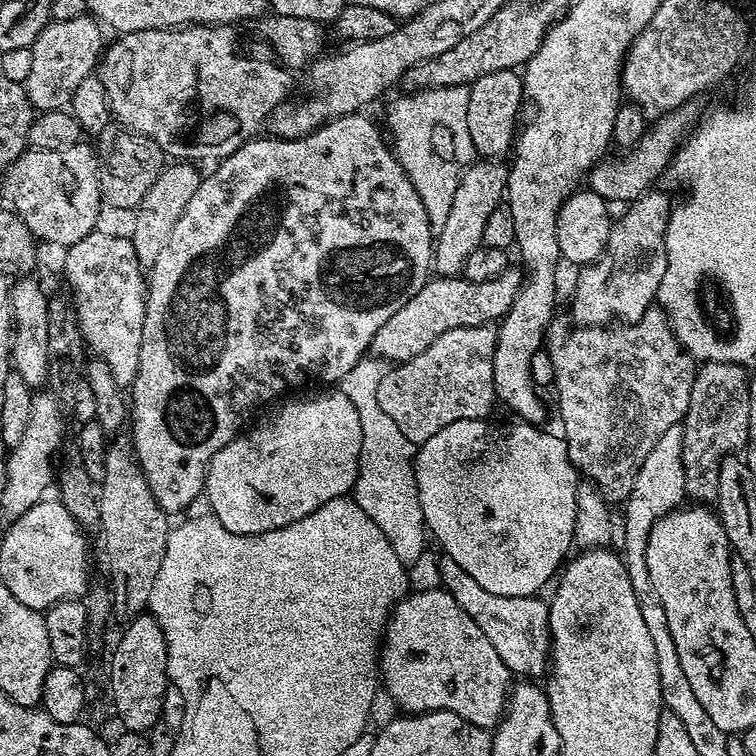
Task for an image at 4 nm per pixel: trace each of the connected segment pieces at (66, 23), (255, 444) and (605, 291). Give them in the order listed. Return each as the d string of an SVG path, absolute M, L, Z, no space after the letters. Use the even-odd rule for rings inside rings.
M88 14L65 16L65 20L56 18L47 24L31 46L30 74L23 85L33 109L40 112L54 112L71 105L74 90L97 71L102 56L101 25Z
M324 390L321 396L309 400L292 400L269 420L254 424L214 454L204 477L211 515L226 530L257 536L290 526L306 518L306 514L314 514L326 502L347 497L355 489L362 422L354 402L344 392Z
M649 190L627 205L628 213L621 220L619 217L608 236L604 255L595 264L579 269L572 316L581 325L608 326L613 322L635 324L659 297L668 265L664 233L668 227L670 203L656 191Z

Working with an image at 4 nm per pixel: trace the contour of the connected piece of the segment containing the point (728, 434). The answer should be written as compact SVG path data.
M704 362L697 367L694 386L690 390L690 406L684 415L682 434L682 470L686 474L684 487L687 499L700 506L715 505L718 498L718 472L728 456L739 453L748 443L750 430L750 377L739 364L730 362Z

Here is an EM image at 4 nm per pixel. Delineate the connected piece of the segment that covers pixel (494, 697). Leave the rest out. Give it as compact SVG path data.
M435 587L424 588L421 592L409 591L403 598L397 600L395 608L392 609L392 615L388 617L388 623L384 626L382 643L378 649L378 676L382 681L383 691L385 688L392 695L393 702L405 713L453 712L474 726L485 730L495 729L503 717L510 695L510 683L508 684L508 679L510 679L509 670L502 662L502 658L498 658L498 650L494 650L494 646L490 646L490 638L486 638L486 634L482 634L482 630L478 630L474 618L470 618L470 614L466 614L466 610L462 610L462 606L458 606L458 602L454 602L452 595L449 592L445 592L443 587Z

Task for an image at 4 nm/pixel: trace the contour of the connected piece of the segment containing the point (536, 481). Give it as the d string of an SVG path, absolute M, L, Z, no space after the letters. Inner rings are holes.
M487 419L450 422L415 449L416 485L424 522L444 547L443 555L458 562L490 594L535 596L552 575L557 575L569 555L568 547L573 547L578 473L559 435L551 436L540 432L544 430L537 425L523 422L512 422L516 424L505 428L491 428L488 423Z

